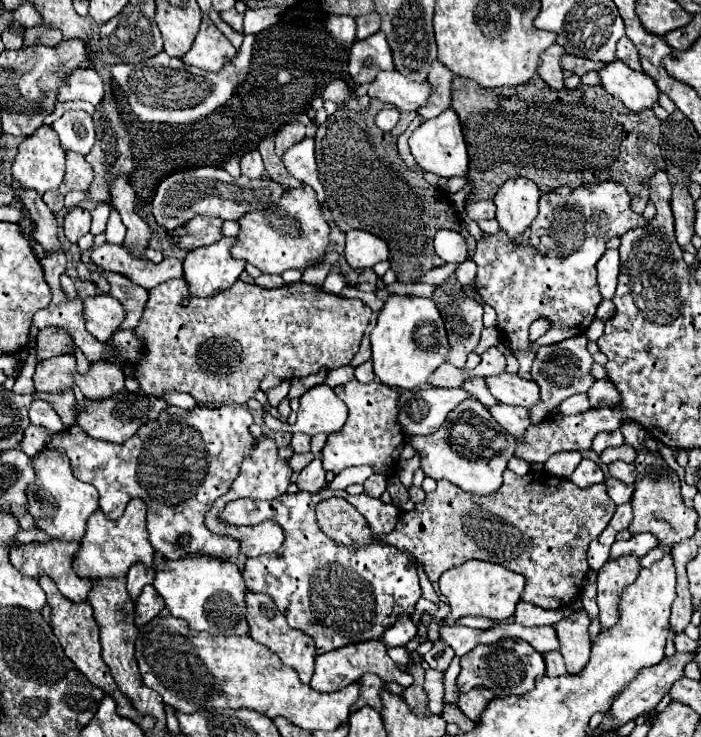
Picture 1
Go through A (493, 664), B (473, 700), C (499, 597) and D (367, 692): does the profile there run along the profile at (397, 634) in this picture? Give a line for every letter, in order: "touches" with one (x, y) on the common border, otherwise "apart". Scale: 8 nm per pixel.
A: apart
B: apart
C: apart
D: apart

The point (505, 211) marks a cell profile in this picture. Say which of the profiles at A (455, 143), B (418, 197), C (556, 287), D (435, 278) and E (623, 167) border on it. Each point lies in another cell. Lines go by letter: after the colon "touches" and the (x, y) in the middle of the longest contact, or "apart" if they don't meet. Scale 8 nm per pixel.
A: apart
B: apart
C: touches (529, 225)
D: apart
E: touches (519, 176)

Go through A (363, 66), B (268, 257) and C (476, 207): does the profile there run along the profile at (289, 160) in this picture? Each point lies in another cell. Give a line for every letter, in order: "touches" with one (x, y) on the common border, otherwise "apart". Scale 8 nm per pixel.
A: apart
B: touches (309, 184)
C: apart

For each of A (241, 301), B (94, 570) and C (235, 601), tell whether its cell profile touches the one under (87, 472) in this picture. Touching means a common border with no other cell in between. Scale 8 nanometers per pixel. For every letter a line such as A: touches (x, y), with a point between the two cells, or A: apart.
A: touches (219, 405)
B: touches (123, 513)
C: touches (198, 552)

